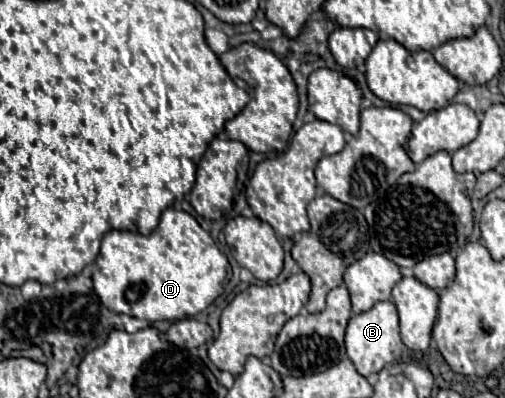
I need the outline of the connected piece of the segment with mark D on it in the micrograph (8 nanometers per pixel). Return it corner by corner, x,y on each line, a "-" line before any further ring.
167,208
157,228
147,236
121,230
109,230
103,236
93,286
101,302
113,312
149,322
173,322
205,310
225,290
227,266
225,254
191,214

